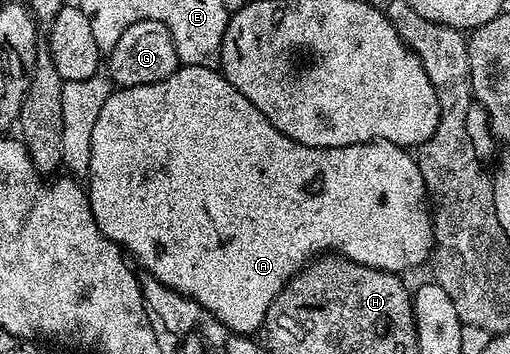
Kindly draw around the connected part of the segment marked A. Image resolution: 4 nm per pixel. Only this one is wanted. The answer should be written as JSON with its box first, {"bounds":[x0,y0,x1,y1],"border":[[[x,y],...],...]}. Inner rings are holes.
{"bounds":[89,66,435,337],"border":[[[180,66],[165,81],[113,90],[102,106],[97,125],[93,128],[89,181],[93,217],[105,237],[123,248],[154,279],[177,293],[188,295],[206,311],[213,313],[213,317],[221,320],[228,329],[248,337],[254,336],[254,331],[266,324],[269,305],[273,305],[284,285],[312,259],[324,253],[344,255],[354,263],[373,269],[408,273],[422,263],[424,266],[430,260],[435,246],[435,224],[427,198],[427,186],[421,177],[419,160],[408,148],[380,139],[344,147],[301,145],[272,125],[269,117],[265,117],[265,113],[261,113],[261,109],[257,109],[257,105],[253,105],[245,93],[233,89],[233,85],[229,85],[227,78],[215,67]]]}

